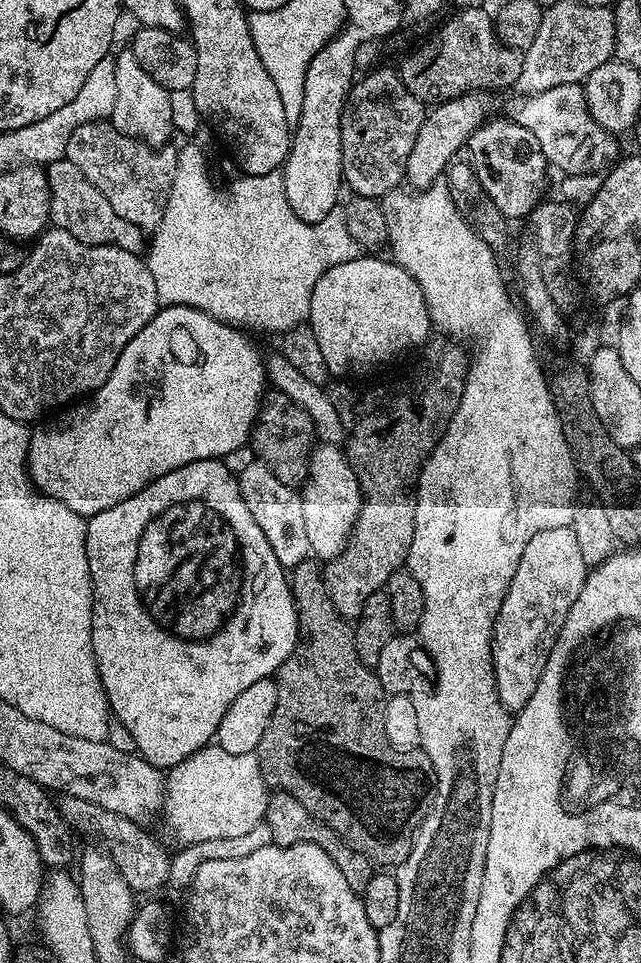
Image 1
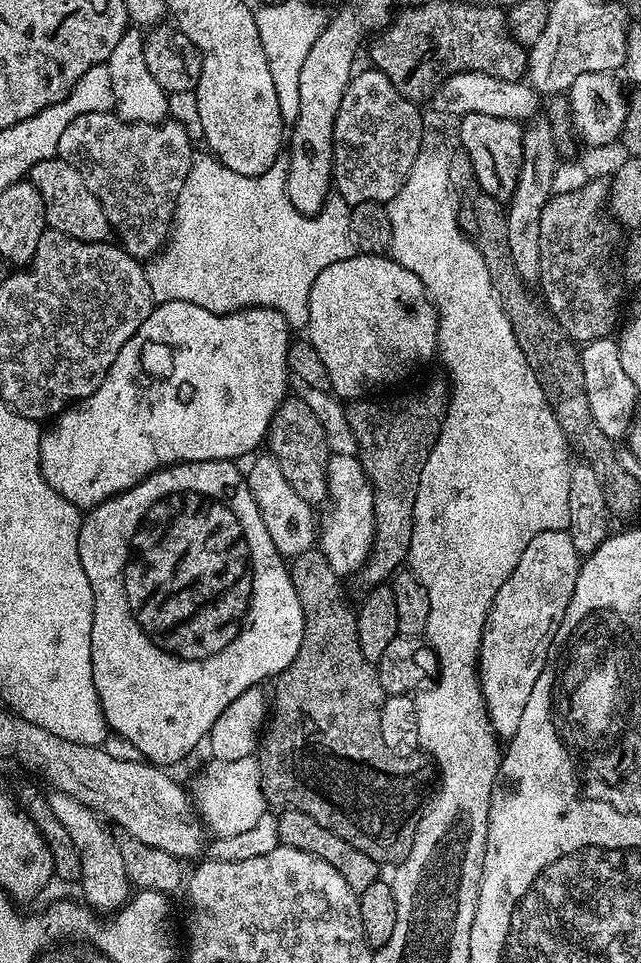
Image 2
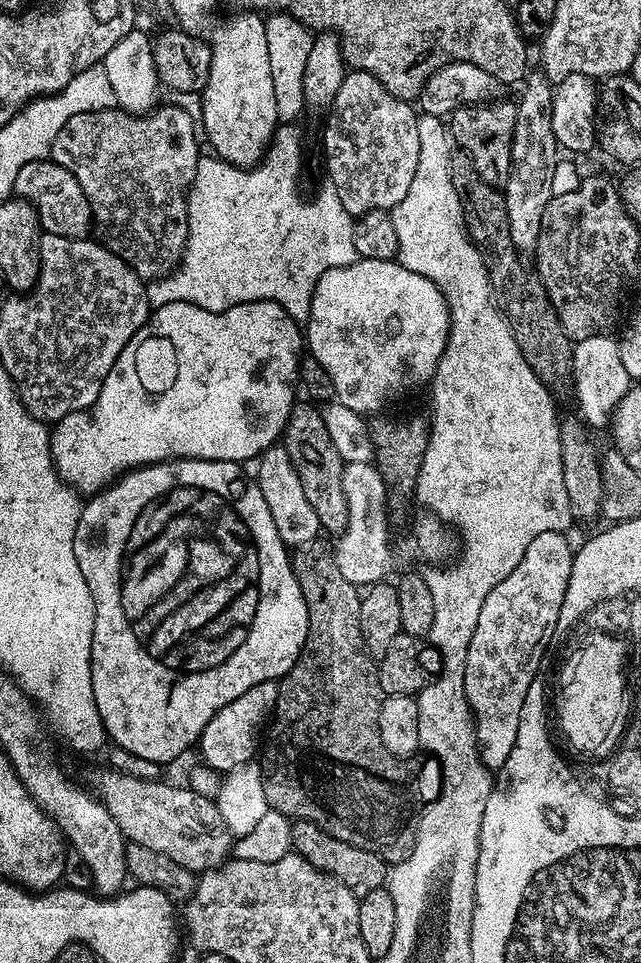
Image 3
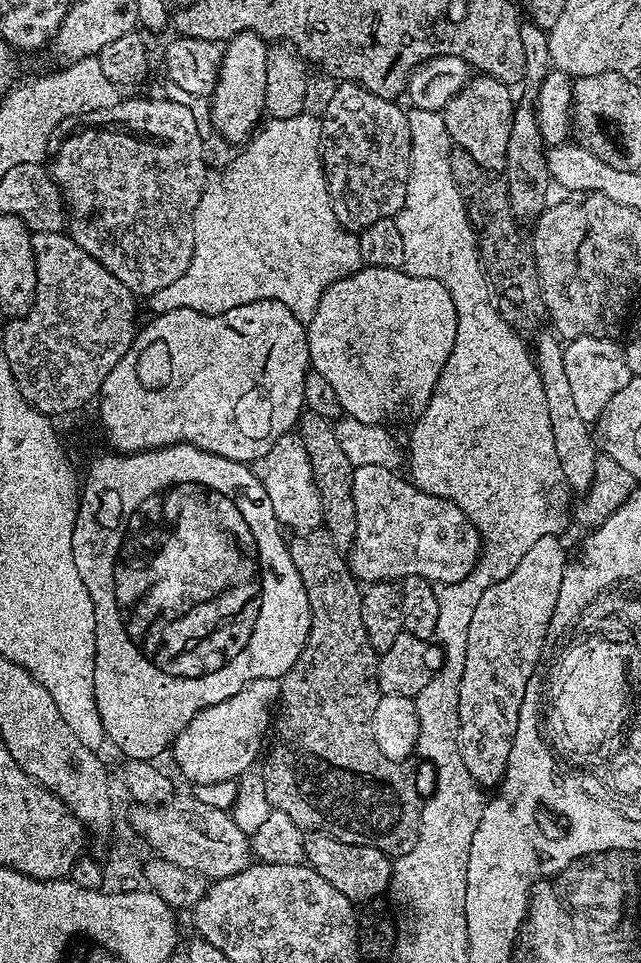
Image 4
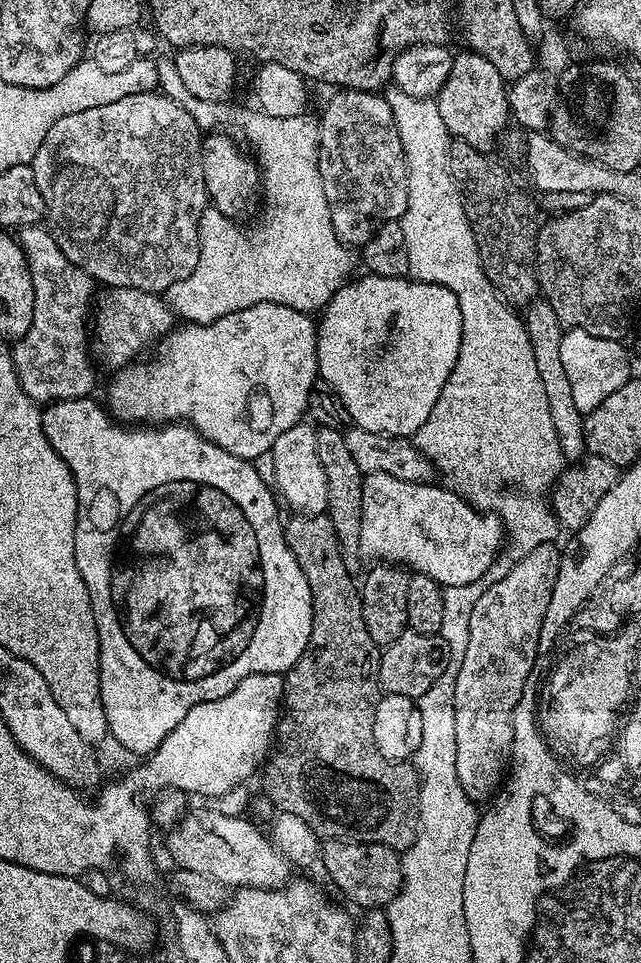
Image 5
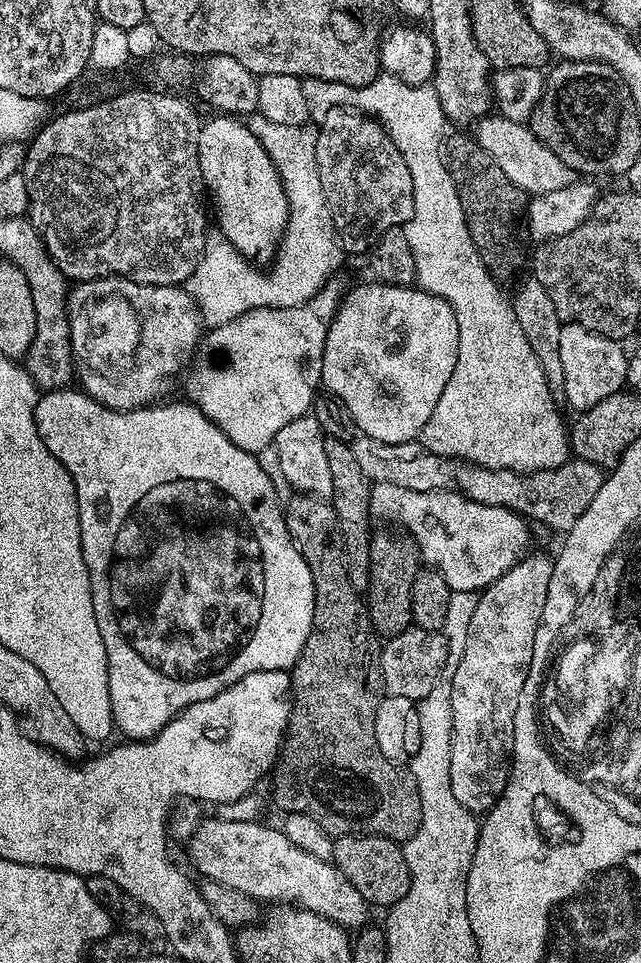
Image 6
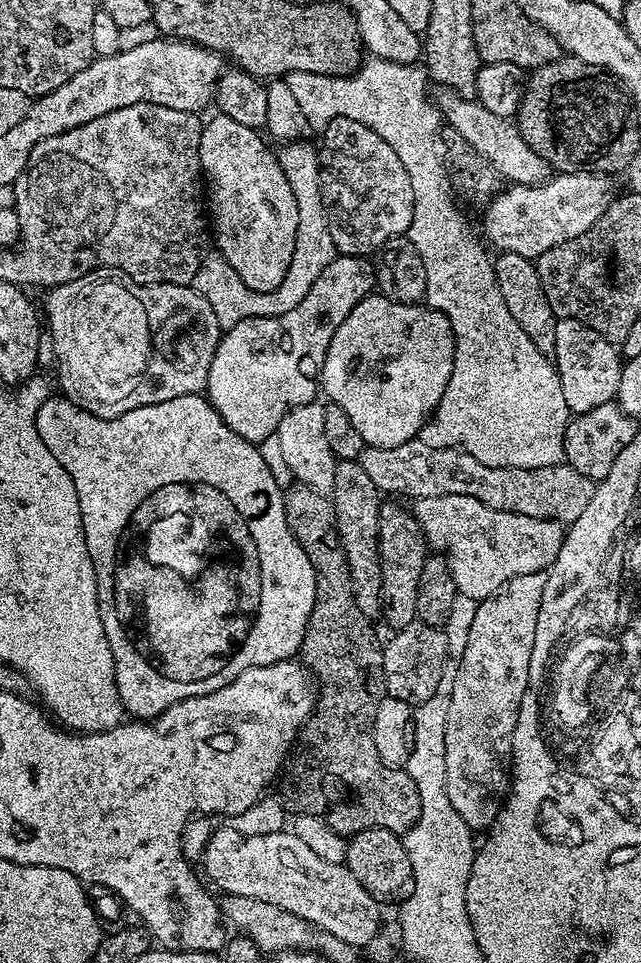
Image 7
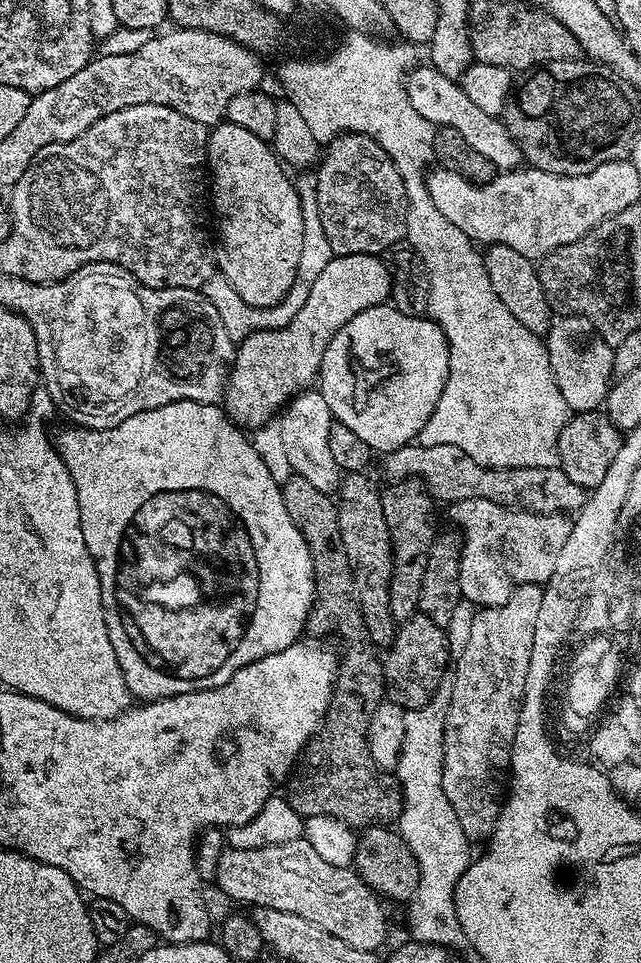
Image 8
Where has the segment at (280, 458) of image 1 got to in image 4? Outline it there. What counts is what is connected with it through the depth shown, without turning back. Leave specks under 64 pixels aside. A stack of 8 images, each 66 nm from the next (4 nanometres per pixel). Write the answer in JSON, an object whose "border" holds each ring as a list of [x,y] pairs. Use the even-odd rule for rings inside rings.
{"border":[[[305,411],[298,421],[298,435],[306,446],[306,454],[310,454],[310,466],[314,470],[314,482],[318,486],[318,494],[322,498],[322,527],[334,538],[334,546],[342,550],[351,549],[358,526],[358,510],[354,510],[352,497],[352,470],[350,458],[338,443],[338,434],[333,421],[322,418],[318,414]]]}

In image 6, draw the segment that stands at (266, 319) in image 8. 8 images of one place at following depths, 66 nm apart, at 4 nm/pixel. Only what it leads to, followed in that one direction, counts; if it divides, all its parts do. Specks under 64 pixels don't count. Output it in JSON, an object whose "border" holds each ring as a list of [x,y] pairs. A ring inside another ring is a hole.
{"border":[[[260,111],[247,117],[250,134],[262,142],[266,154],[274,162],[288,199],[288,225],[276,249],[269,272],[259,272],[246,257],[219,234],[204,238],[204,253],[194,274],[186,281],[186,291],[194,298],[200,319],[209,329],[222,326],[255,308],[289,308],[305,304],[328,280],[337,275],[346,253],[336,238],[330,206],[322,194],[322,178],[318,178],[316,157],[317,129],[311,123],[285,126],[270,122]]]}

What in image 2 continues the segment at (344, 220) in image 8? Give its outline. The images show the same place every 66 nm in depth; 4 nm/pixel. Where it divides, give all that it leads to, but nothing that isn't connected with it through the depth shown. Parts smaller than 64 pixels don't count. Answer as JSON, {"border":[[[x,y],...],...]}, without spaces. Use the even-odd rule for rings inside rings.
{"border":[[[365,68],[365,72],[353,75],[346,94],[342,94],[332,135],[334,192],[350,206],[366,202],[387,205],[395,201],[426,140],[417,101],[407,100],[377,68]]]}

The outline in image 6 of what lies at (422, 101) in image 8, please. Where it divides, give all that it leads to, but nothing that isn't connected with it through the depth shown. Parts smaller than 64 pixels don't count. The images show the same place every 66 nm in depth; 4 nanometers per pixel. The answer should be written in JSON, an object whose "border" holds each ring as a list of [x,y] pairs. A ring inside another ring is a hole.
{"border":[[[489,114],[476,121],[474,125],[474,138],[482,146],[482,150],[486,150],[486,154],[490,154],[490,158],[494,158],[494,162],[498,162],[498,170],[502,170],[502,174],[506,174],[506,178],[510,178],[510,182],[514,182],[514,186],[518,186],[521,192],[529,197],[550,194],[550,190],[562,190],[574,183],[572,168],[566,166],[566,162],[562,162],[562,158],[558,158],[558,154],[554,154],[554,150],[550,150],[550,146],[546,146],[539,140],[532,133],[532,129],[528,124],[510,122],[510,118],[505,116]]]}

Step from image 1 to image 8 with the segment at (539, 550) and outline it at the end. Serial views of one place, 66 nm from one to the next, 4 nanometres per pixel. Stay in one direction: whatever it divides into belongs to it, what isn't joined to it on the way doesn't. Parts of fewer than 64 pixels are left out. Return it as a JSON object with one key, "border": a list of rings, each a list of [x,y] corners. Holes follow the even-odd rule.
{"border":[[[538,584],[518,586],[510,594],[510,598],[506,598],[506,602],[502,602],[502,606],[480,608],[474,618],[474,623],[470,626],[470,638],[466,642],[466,650],[462,650],[462,654],[455,657],[454,667],[451,669],[454,674],[454,694],[450,694],[450,710],[446,710],[444,761],[442,762],[442,790],[446,794],[450,806],[454,806],[454,815],[458,817],[458,822],[462,825],[462,834],[466,834],[466,838],[470,842],[477,842],[476,840],[480,840],[480,842],[487,841],[488,837],[492,835],[494,826],[498,822],[500,809],[506,799],[506,785],[509,783],[510,769],[512,767],[512,743],[514,742],[514,734],[518,730],[520,707],[524,701],[526,678],[530,670],[530,654],[534,650],[534,626],[538,623],[538,614],[542,610],[543,593],[543,587]]]}

